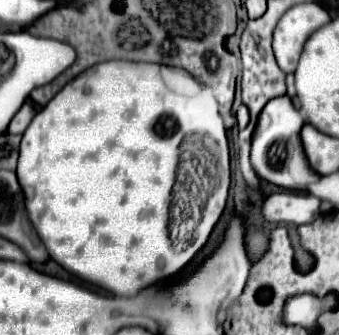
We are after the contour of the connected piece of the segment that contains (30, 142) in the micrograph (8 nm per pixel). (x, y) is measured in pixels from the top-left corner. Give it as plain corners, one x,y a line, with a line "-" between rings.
104,61
94,65
86,71
86,83
82,87
64,85
62,91
42,109
36,113
28,129
24,131
20,143
20,159
18,159
18,181
26,197
26,211
28,217
40,235
42,243
46,245
48,255
62,265
72,275
94,283
114,295
136,295
142,291
138,287
138,267
146,267
146,247
154,243
154,247
166,247
168,235
168,221
170,221
170,183
174,183
174,171
178,167
178,147
184,139
182,131
178,131
178,123
182,123
182,115
186,115
186,103
178,103
174,99
174,89
168,87
166,79
162,77
162,65
156,63
132,63
132,61

